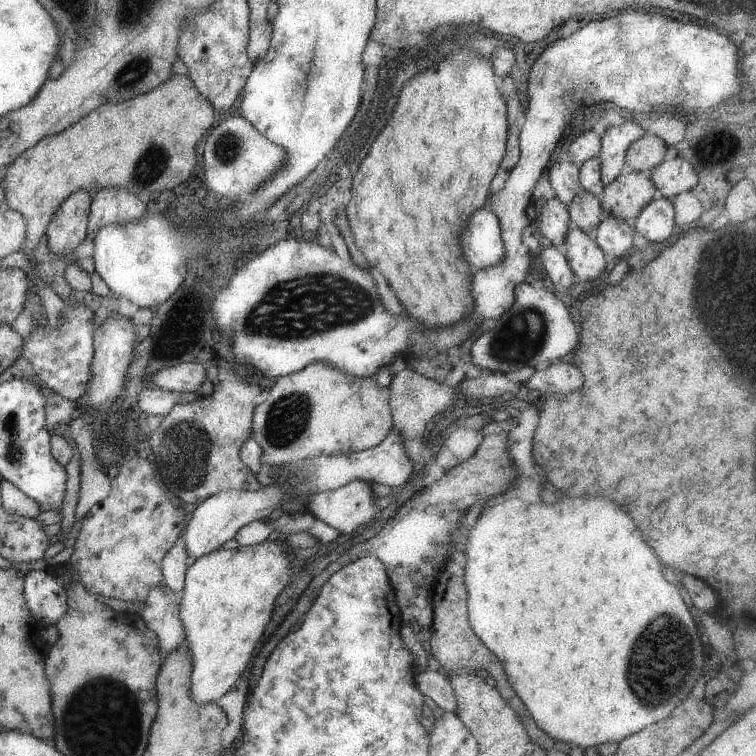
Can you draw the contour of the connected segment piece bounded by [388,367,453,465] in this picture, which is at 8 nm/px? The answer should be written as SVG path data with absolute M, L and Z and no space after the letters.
M405 367L392 376L388 406L392 421L392 430L398 433L404 456L411 462L423 464L421 451L424 449L423 431L425 425L436 413L443 413L449 408L453 398L453 388L435 383L433 380L421 377L412 369Z

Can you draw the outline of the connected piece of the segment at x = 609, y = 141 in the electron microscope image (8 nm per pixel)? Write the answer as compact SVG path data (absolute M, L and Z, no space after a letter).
M630 120L623 124L608 126L600 137L599 148L600 181L609 184L626 169L624 154L630 142L641 138L645 130Z

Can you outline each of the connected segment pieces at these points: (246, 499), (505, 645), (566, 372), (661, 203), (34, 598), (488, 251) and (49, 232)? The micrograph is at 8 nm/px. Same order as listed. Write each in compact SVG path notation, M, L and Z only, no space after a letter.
M265 486L261 491L237 491L228 489L203 500L197 507L191 508L191 517L185 522L181 533L188 560L194 561L201 555L209 554L221 548L223 542L233 539L237 530L252 521L262 521L274 510L279 509L283 502L293 501L293 498L279 490L277 486Z
M589 496L561 498L555 504L528 504L517 498L509 498L497 505L483 508L483 512L475 518L463 537L463 580L467 594L469 624L487 650L496 657L506 681L521 698L535 724L547 736L555 741L565 742L570 747L577 746L581 750L585 750L587 746L597 748L607 742L617 744L644 726L667 718L669 712L685 700L697 680L697 672L701 670L701 640L697 640L697 636L689 636L689 632L697 632L697 626L693 624L693 618L685 604L681 604L677 586L669 584L663 578L663 566L657 562L655 552L643 542L631 516L623 512L617 504Z
M559 362L559 364L537 368L524 384L524 388L537 390L539 393L543 393L543 396L547 396L547 394L555 394L555 392L559 392L559 394L573 392L581 384L583 384L583 374L575 366Z
M656 196L635 217L634 230L649 242L665 242L673 232L674 210L670 200Z
M48 569L26 573L23 593L31 617L42 626L54 626L66 611L65 589Z
M483 208L469 216L461 230L459 244L465 262L475 270L498 264L504 254L499 222L489 210Z
M78 189L59 204L45 232L53 253L67 255L85 239L91 202L92 194Z

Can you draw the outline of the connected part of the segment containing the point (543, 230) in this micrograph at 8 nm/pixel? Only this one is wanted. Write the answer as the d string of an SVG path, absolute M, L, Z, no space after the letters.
M557 198L546 200L537 211L539 234L544 241L550 242L554 247L561 249L565 235L571 227L567 207Z

